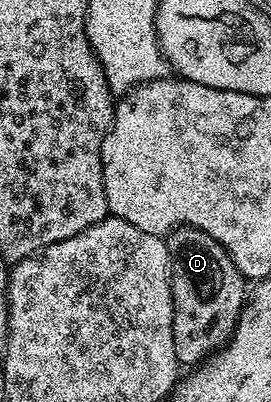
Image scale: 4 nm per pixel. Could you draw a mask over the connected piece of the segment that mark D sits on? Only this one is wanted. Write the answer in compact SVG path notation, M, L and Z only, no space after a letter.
M187 226L174 227L168 235L164 236L164 240L173 270L169 284L173 290L175 357L178 364L181 365L185 365L185 363L200 365L213 352L221 350L232 339L237 319L241 316L241 308L245 306L247 281L239 273L239 269L235 269L235 261L231 261L227 249L223 249L223 245L219 245L219 241L215 241L215 237L203 233L203 229Z

